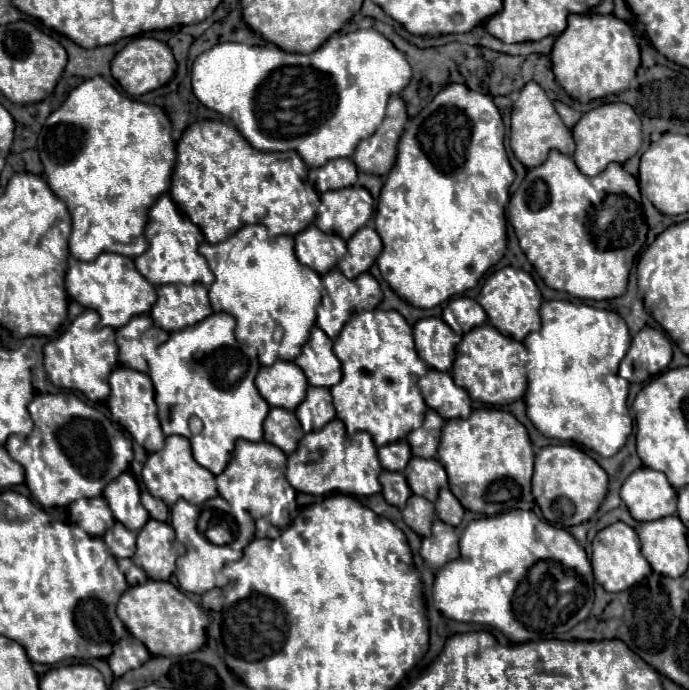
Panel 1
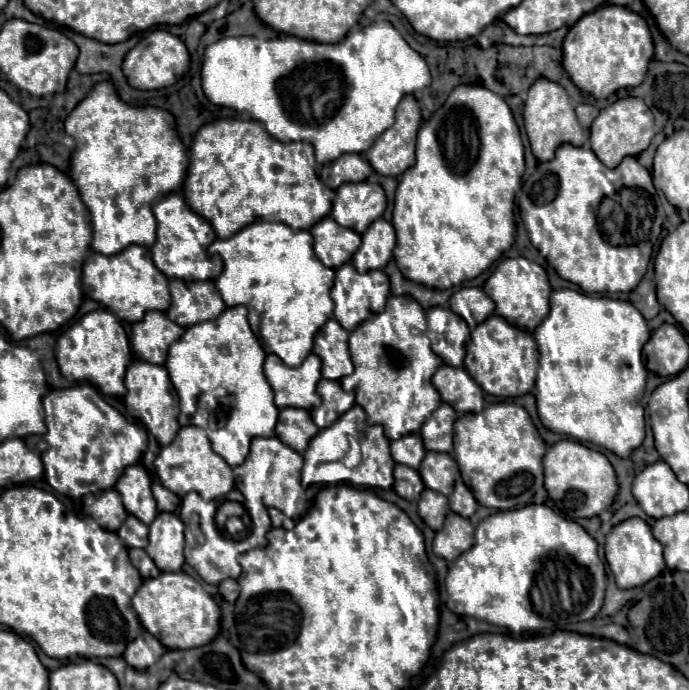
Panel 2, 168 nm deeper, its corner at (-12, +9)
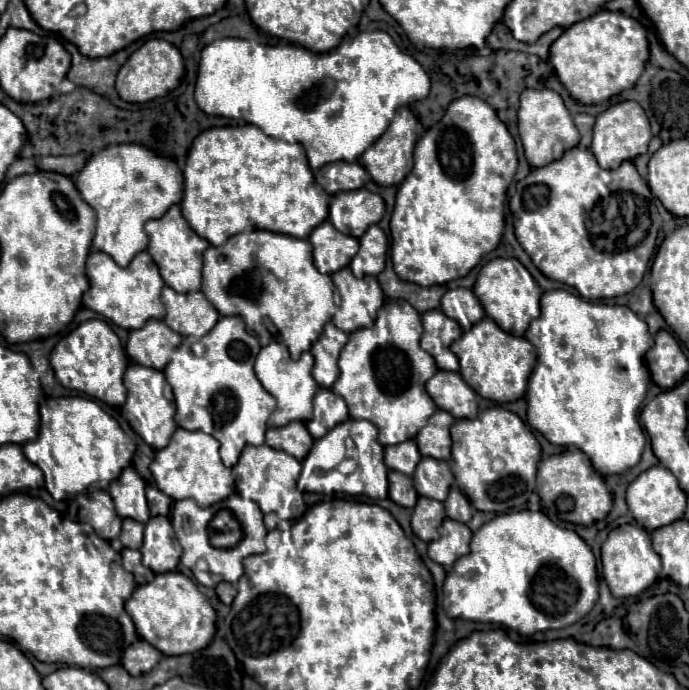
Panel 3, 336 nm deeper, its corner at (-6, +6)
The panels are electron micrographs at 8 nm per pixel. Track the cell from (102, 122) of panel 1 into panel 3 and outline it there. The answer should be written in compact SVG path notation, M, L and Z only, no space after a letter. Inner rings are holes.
M120 144L108 146L92 156L76 174L74 182L82 200L96 212L94 248L110 254L118 266L128 266L148 246L144 224L160 218L172 204L182 200L184 178L174 160L162 158L140 144Z

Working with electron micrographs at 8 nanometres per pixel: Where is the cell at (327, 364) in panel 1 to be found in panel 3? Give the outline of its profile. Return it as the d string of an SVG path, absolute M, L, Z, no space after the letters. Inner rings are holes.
M328 322L324 326L322 336L310 348L310 352L314 354L314 360L316 360L312 376L322 388L330 388L340 374L338 356L340 356L342 346L346 344L346 340L348 340L348 334L338 330L332 322Z

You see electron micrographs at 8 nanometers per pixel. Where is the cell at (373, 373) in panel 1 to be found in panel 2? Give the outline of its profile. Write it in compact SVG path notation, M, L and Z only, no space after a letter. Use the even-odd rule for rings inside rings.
M390 297L384 313L374 315L350 333L350 357L354 373L340 379L344 391L356 393L356 403L364 407L368 423L384 427L388 439L418 433L422 423L440 407L440 395L432 387L432 375L442 359L430 349L426 313L412 297Z

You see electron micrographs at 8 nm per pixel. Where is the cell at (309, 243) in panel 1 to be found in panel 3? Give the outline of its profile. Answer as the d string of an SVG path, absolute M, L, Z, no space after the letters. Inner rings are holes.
M328 220L316 226L308 240L314 246L314 264L322 274L334 274L336 270L346 268L360 246L356 238L334 230Z

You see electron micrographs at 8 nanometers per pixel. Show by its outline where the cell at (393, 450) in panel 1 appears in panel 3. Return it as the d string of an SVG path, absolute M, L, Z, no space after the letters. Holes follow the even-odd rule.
M414 440L400 442L398 446L386 446L384 448L384 462L390 470L398 470L402 474L412 476L416 470L416 464L420 462L420 452Z

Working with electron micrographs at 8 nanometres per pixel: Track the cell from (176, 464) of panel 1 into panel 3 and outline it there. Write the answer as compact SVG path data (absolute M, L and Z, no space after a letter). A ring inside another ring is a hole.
M178 428L172 434L170 444L166 448L158 450L150 464L156 486L172 500L194 498L198 502L198 506L202 506L202 508L222 502L224 498L228 498L234 492L234 480L232 480L230 468L226 468L222 464L218 448L220 448L220 444L212 436L208 436L200 430L190 432L190 430Z

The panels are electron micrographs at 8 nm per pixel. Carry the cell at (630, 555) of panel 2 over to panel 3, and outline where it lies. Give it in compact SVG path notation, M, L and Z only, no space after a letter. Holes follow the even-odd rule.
M622 524L608 534L606 542L601 547L601 564L604 566L602 578L606 580L610 592L616 598L640 594L660 576L660 570L662 570L660 558L652 550L650 534L644 528L632 526L632 524Z

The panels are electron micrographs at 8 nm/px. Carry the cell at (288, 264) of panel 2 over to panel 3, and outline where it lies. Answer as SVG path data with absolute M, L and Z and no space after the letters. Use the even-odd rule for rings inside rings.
M252 230L232 236L222 246L208 246L202 258L202 292L220 316L242 316L246 328L256 334L262 346L268 346L272 340L282 342L292 358L300 358L302 352L310 350L324 324L338 310L332 302L334 284L328 274L316 270L308 240ZM264 318L272 320L276 334L264 326Z

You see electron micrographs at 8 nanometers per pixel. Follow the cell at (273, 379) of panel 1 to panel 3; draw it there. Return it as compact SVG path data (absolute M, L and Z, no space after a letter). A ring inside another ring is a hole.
M272 342L260 350L254 372L260 384L266 388L266 392L270 392L276 400L276 410L270 414L268 426L284 426L292 420L300 420L300 422L310 420L312 400L318 390L318 384L312 378L312 368L314 368L314 358L310 352L304 352L298 360L292 360L288 350L278 342Z

